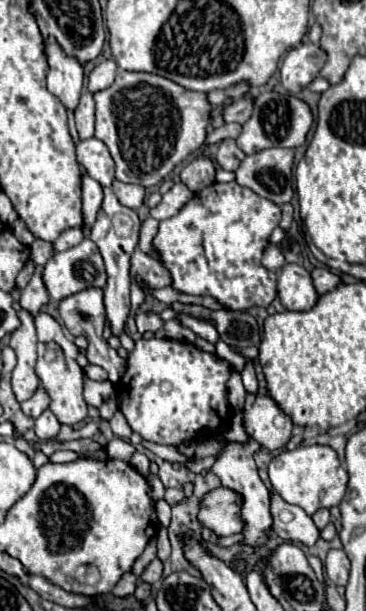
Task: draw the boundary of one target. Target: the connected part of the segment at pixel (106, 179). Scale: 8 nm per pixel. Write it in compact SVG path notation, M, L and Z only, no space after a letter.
M97 138L81 140L77 144L77 162L101 186L111 186L113 176L115 176L115 164L107 146L101 140Z

